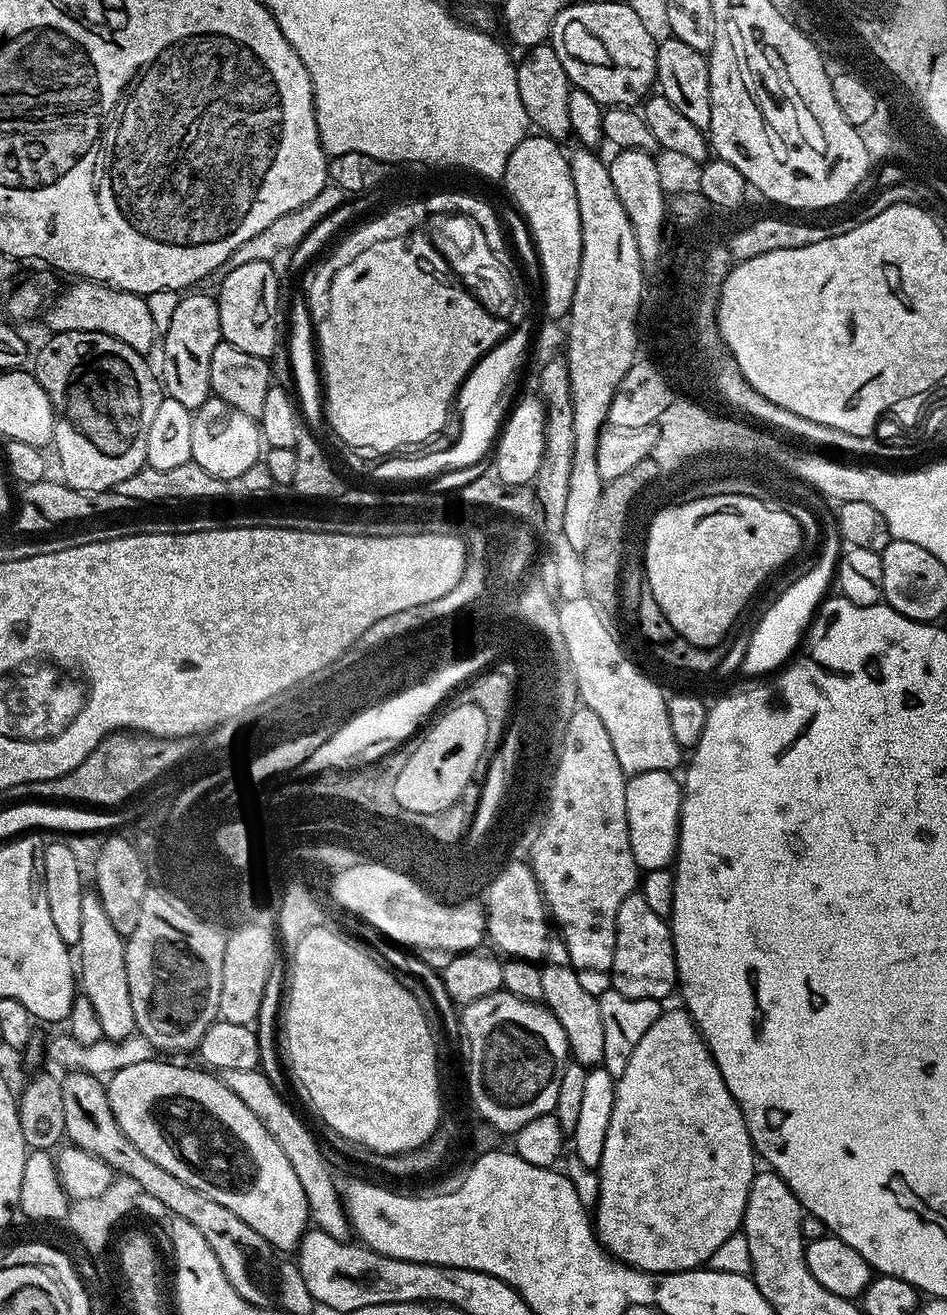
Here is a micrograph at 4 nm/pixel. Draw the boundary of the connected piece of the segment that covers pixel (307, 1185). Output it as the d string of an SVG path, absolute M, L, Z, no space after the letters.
M259 1068L226 1070L222 1073L222 1079L227 1088L234 1090L234 1094L238 1094L238 1098L242 1098L242 1102L246 1102L246 1106L250 1106L254 1114L258 1114L266 1130L270 1130L274 1142L282 1146L282 1154L286 1154L290 1166L294 1166L294 1174L298 1174L298 1182L302 1185L302 1194L306 1194L311 1223L326 1234L330 1234L330 1238L348 1240L353 1231L351 1224L348 1223L342 1192L339 1187L336 1189L336 1180L328 1169L328 1160L324 1157L315 1134L300 1121L299 1114L287 1104L289 1101L280 1096L278 1090L274 1090L274 1086L270 1086L270 1078L266 1078L266 1074Z

